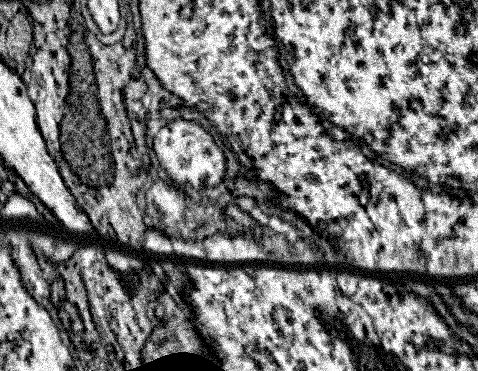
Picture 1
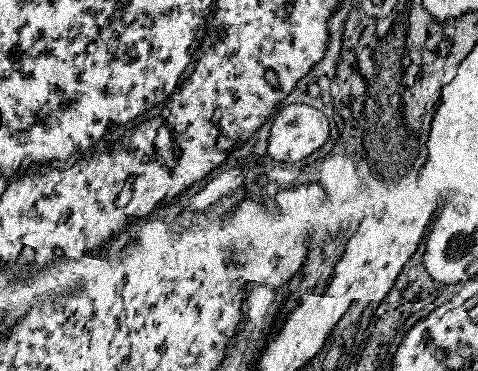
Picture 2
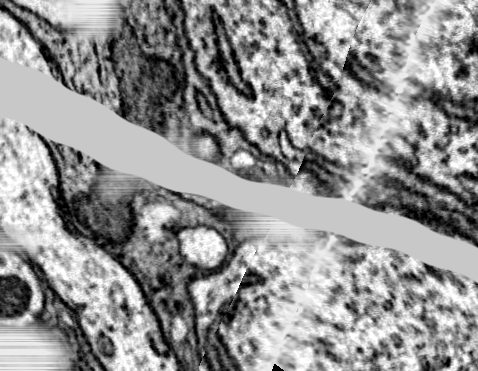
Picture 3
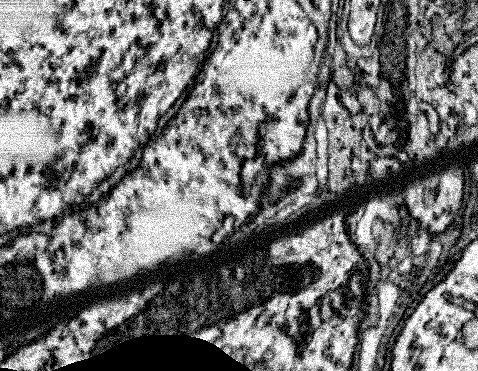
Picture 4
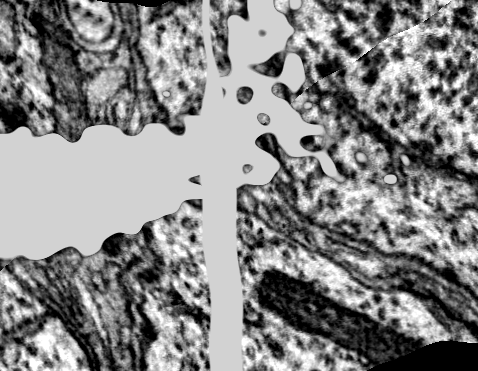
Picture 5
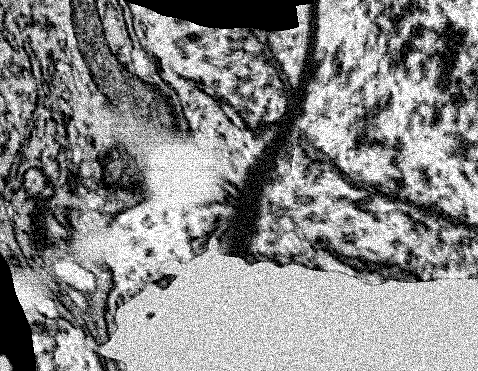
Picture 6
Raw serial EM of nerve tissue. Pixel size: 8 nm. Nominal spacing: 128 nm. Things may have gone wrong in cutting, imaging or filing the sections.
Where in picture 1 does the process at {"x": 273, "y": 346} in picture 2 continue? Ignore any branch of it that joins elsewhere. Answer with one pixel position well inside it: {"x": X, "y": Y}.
{"x": 0, "y": 100}

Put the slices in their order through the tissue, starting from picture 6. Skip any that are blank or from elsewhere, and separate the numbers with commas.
6, 4, 5, 1, 2, 3

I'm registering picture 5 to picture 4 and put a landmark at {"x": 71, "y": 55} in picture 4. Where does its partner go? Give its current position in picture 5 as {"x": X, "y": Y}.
{"x": 453, "y": 23}

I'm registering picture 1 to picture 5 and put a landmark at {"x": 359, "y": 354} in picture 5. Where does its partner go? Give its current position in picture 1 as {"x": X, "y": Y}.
{"x": 335, "y": 352}

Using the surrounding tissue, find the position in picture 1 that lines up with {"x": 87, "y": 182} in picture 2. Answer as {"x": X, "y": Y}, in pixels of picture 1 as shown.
{"x": 410, "y": 190}

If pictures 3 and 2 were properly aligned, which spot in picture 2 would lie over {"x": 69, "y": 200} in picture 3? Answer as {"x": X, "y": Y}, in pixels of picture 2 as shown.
{"x": 410, "y": 152}

